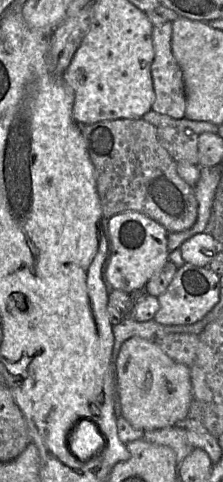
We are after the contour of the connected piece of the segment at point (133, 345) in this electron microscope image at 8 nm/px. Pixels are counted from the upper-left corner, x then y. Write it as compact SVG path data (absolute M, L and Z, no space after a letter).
M132 337L126 340L116 360L116 388L121 416L142 431L175 426L186 418L193 400L190 368L174 362L154 342Z

